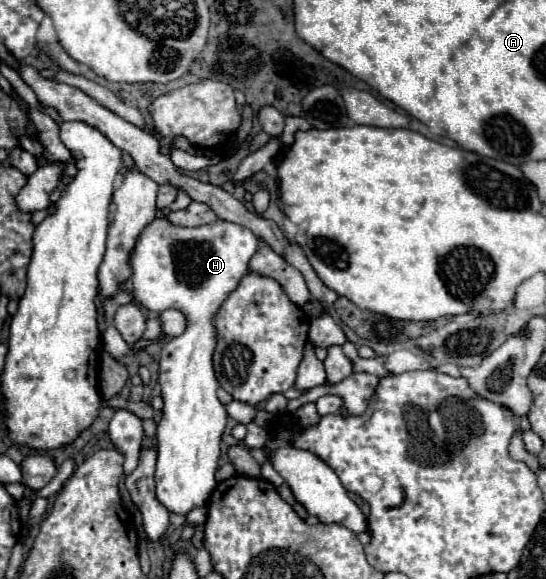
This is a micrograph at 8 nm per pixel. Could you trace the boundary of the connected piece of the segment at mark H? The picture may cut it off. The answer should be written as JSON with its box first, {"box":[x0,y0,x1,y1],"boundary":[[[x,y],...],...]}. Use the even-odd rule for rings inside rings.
{"box":[122,219,256,515],"boundary":[[[154,219],[142,233],[134,247],[130,265],[132,277],[122,289],[130,291],[134,299],[150,311],[164,311],[164,309],[180,309],[186,319],[188,327],[180,337],[172,337],[164,343],[160,353],[160,371],[158,381],[162,385],[164,397],[164,417],[156,429],[156,449],[158,449],[158,463],[156,463],[156,497],[158,501],[170,511],[178,515],[188,515],[194,507],[206,505],[216,479],[216,467],[220,457],[220,437],[226,427],[226,409],[216,397],[218,381],[212,369],[212,353],[216,347],[214,339],[214,315],[226,295],[238,287],[240,279],[248,273],[248,261],[256,253],[256,235],[236,223],[230,221],[216,221],[202,227],[174,227],[168,219]]]}

